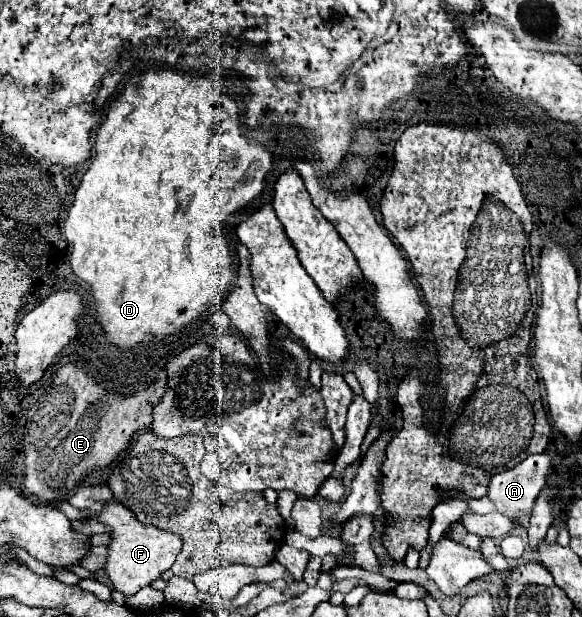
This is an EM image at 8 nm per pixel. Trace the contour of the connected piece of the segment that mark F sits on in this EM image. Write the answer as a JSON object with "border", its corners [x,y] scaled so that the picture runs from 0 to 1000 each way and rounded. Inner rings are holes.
{"border":[[[180,812],[174,831],[156,831],[149,825],[139,825],[139,835],[143,841],[170,844],[191,857],[187,861],[191,880],[184,883],[184,909],[177,916],[177,925],[194,945],[194,951],[211,964],[229,964],[242,951],[273,938],[273,932],[301,912],[301,903],[314,883],[308,867],[239,848],[232,835],[222,825],[215,825],[204,812]]]}

